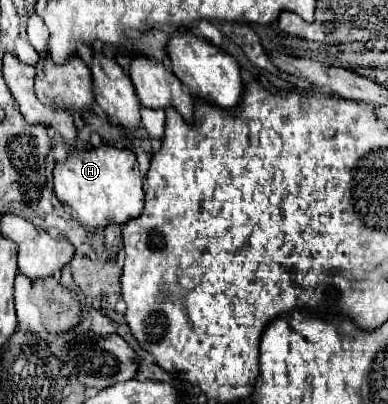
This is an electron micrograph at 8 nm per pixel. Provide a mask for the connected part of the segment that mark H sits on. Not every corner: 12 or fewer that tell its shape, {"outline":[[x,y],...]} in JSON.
{"outline":[[115,143],[55,165],[55,193],[79,223],[143,209],[137,155]]}

